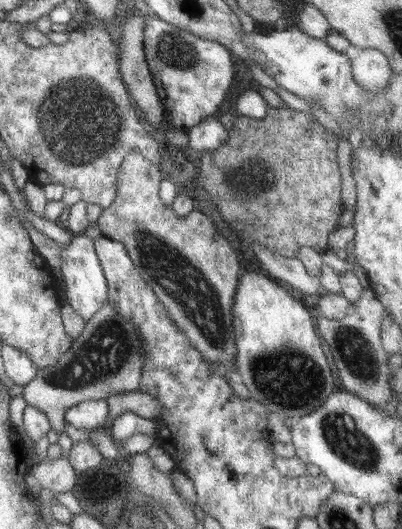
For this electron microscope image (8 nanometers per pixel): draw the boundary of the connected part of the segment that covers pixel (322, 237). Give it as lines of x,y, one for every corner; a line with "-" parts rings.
289,107
268,109
268,114
261,119
255,119
249,116
236,116
234,120
234,128
230,131
230,138
224,146
218,150
210,152
202,152
200,174
198,177
199,184
208,192
210,202
216,204
218,212
224,217
224,220
230,224
231,228
236,228
238,236
246,238
248,242
256,242
260,246
265,246
274,252
280,253
288,258
297,258
297,253
301,248
308,247
316,250
316,252
324,253
328,249
328,236
334,232
339,225
339,218
344,207
340,200
340,166
337,158
338,142
335,136
319,121
312,120
310,115
304,111
298,111

